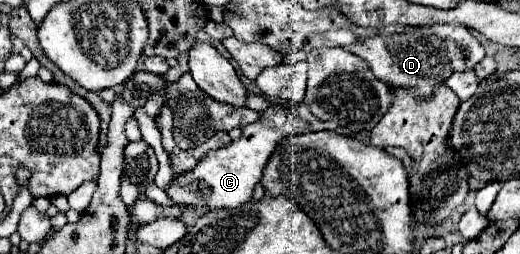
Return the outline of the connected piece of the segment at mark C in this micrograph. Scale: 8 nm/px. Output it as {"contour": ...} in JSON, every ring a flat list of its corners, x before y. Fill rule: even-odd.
{"contour":[[273,105,273,109,267,109,259,117,259,121,247,125,243,129,243,135,237,141,231,141,227,147,209,151,199,165,195,165,191,171,175,175,171,185,165,189,167,197,173,201,177,207,209,207,209,209,219,209,219,207,239,207,251,199,253,187,261,181,261,173,265,169,265,163,269,161,275,145,283,141,283,137,291,133,307,133,309,125,303,123,301,119,291,119,285,115,287,109,281,105]]}

